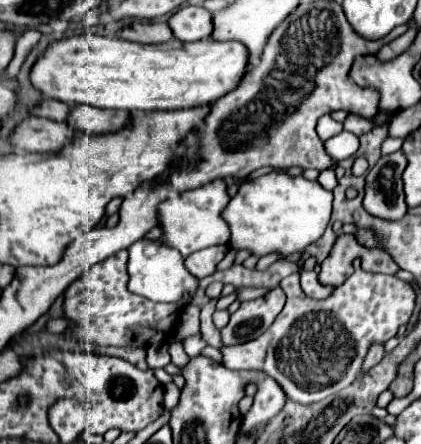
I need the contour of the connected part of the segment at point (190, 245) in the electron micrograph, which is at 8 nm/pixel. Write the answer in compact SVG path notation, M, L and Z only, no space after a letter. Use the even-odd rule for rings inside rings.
M224 179L210 181L198 189L184 191L178 197L172 197L160 203L160 225L164 227L162 241L182 253L182 257L192 255L194 251L212 247L212 245L226 245L230 239L228 223L222 219L222 209L228 205L228 185Z

